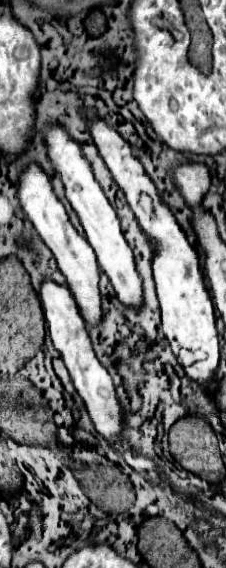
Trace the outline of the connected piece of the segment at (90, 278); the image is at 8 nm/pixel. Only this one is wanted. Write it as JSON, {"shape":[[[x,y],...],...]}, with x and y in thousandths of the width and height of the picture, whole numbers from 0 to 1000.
{"shape":[[[142,285],[97,299],[97,306],[80,313],[80,349],[88,349],[88,359],[97,359],[124,387],[168,405],[177,419],[239,444],[239,451],[257,458],[257,472],[274,475],[274,482],[301,493],[301,507],[354,542],[363,560],[398,570],[434,570],[442,556],[451,556],[451,542],[442,542],[442,514],[434,514],[425,447],[416,447],[407,433],[389,430],[389,423],[372,415],[354,415],[336,408],[336,401],[310,394],[283,359],[248,349],[248,342],[230,335],[221,310],[195,303],[195,296],[168,285]]]}

